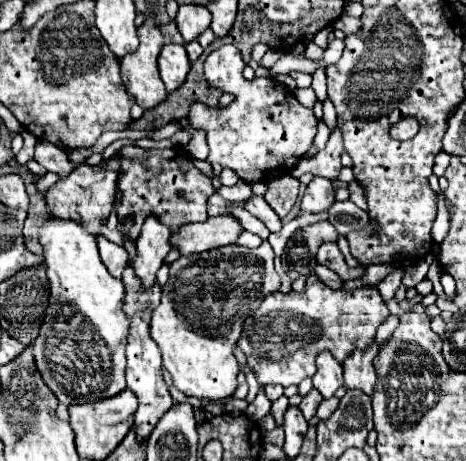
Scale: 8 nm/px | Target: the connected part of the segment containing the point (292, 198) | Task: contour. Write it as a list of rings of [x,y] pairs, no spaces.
[[[281,175],[277,179],[271,179],[267,183],[267,193],[265,193],[265,201],[271,205],[271,209],[279,215],[285,217],[295,201],[297,201],[297,193],[299,193],[299,181],[291,175]]]

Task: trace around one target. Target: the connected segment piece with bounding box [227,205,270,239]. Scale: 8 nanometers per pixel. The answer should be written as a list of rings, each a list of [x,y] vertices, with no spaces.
[[[229,205],[227,206],[227,209],[229,209],[236,217],[240,219],[244,229],[258,235],[261,239],[267,239],[270,235],[270,232],[265,224],[254,217],[247,210],[235,205]]]

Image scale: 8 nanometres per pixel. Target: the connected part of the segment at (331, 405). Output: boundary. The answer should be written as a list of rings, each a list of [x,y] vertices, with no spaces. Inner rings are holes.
[[[337,397],[327,399],[327,401],[323,401],[323,403],[319,405],[319,409],[317,409],[317,417],[319,417],[319,419],[329,419],[329,417],[335,413],[337,407],[339,407],[339,399],[337,399]]]

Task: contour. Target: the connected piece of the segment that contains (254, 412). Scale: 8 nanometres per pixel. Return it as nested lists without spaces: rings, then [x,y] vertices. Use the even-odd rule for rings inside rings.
[[[259,391],[259,395],[255,397],[255,401],[249,403],[245,415],[247,415],[251,421],[259,421],[259,419],[263,419],[269,411],[271,411],[271,401],[265,399],[265,393],[263,393],[263,391]]]

